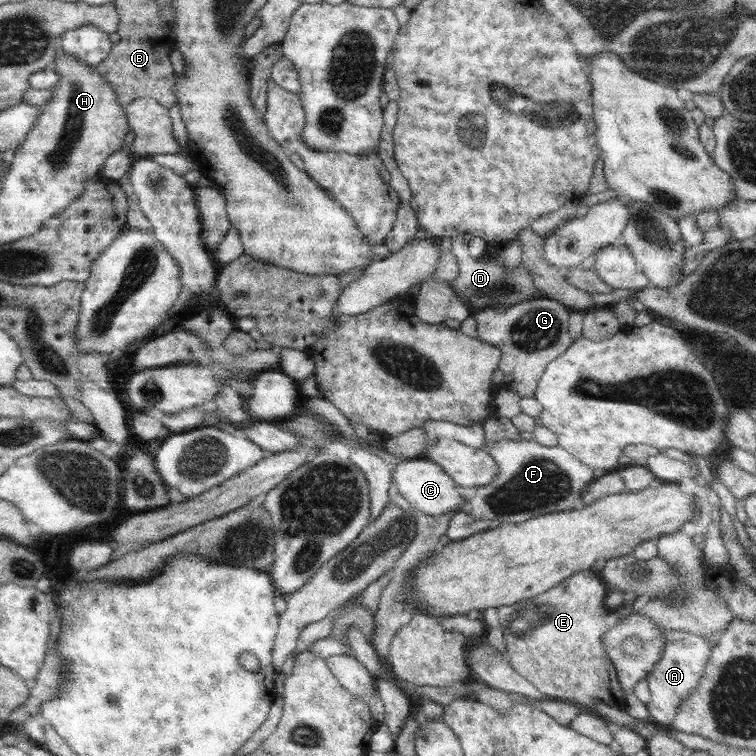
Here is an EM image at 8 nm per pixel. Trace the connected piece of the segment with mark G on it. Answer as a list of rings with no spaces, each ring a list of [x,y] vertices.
[[[547,297],[521,301],[505,312],[486,308],[473,314],[477,322],[477,338],[500,349],[498,368],[504,373],[504,386],[521,397],[533,397],[538,381],[549,362],[564,354],[573,343],[568,334],[568,320],[573,311]]]

